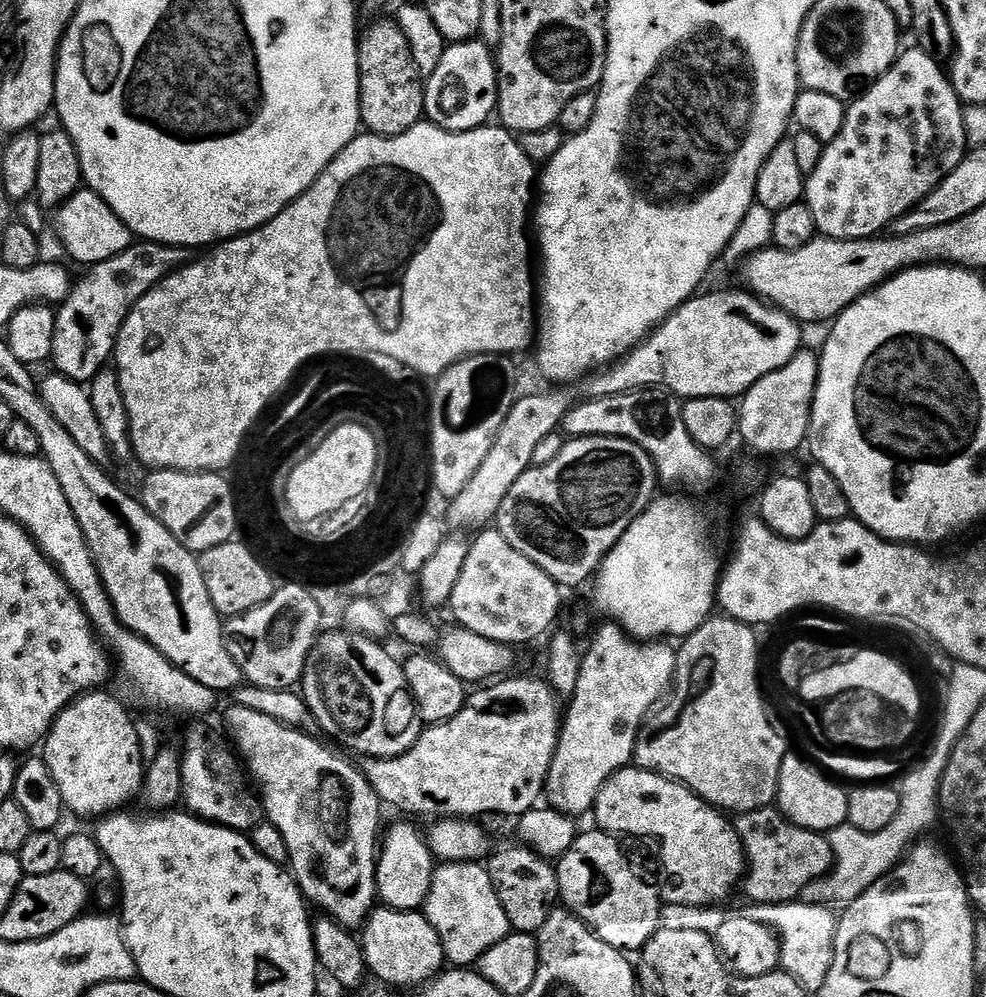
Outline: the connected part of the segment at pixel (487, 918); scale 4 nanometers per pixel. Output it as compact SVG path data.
M476 860L441 863L433 871L426 914L442 942L445 957L454 962L468 962L471 956L472 959L479 957L489 944L510 931L508 915L502 910L488 869Z

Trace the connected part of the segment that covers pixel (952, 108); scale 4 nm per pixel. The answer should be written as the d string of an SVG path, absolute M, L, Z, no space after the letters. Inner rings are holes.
M913 46L912 49L901 51L893 64L885 70L885 72L876 77L867 85L868 88L860 97L857 98L853 104L847 105L842 128L838 130L838 134L832 140L827 141L823 145L820 161L814 166L812 172L807 173L806 183L804 186L803 199L808 205L810 214L814 214L814 222L816 223L816 232L825 236L834 236L837 238L856 238L864 232L867 228L874 228L883 220L891 221L893 218L902 216L905 212L909 211L918 201L921 201L924 196L931 193L932 189L940 183L942 173L947 174L952 169L960 165L966 155L968 144L968 132L964 129L964 120L966 124L966 111L965 105L962 103L959 94L954 90L949 73L944 72L939 68L937 57L933 53L925 52L919 46Z

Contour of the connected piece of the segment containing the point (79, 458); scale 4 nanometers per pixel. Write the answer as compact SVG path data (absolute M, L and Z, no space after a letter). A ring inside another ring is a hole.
M32 392L22 393L20 405L18 403L15 405L14 412L21 421L27 421L34 434L40 439L43 455L65 488L65 494L69 498L78 522L81 523L88 544L95 552L105 589L111 596L116 613L123 623L143 634L167 657L201 681L217 680L220 684L234 683L238 664L237 661L236 664L232 661L234 652L226 635L226 624L223 619L220 621L221 609L216 607L216 603L206 590L197 553L195 551L192 553L180 541L183 539L173 532L155 511L149 510L139 499L136 501L114 477L107 476L104 473L105 465L95 461L82 450L76 439L69 434L66 427L37 393L36 396Z

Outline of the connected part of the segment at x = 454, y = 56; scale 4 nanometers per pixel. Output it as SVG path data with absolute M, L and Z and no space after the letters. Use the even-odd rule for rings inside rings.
M472 38L449 43L443 61L433 72L427 73L424 103L429 109L441 108L448 116L469 116L472 119L469 121L480 122L491 117L488 115L498 104L498 60L493 49L491 52L482 41L468 39Z

